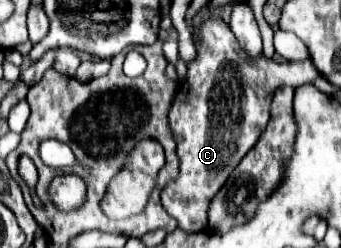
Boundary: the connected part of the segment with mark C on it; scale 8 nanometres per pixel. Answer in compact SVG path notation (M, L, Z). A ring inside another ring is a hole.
M218 18L204 22L198 32L202 38L202 44L196 48L198 56L188 64L188 78L180 84L168 114L180 160L180 174L176 180L168 182L160 194L164 210L184 232L200 232L206 228L206 212L212 198L246 152L258 142L262 128L266 128L266 120L270 118L270 92L284 84L312 84L320 76L312 60L284 64L264 56L246 60L234 34ZM226 124L228 140L222 140Z

